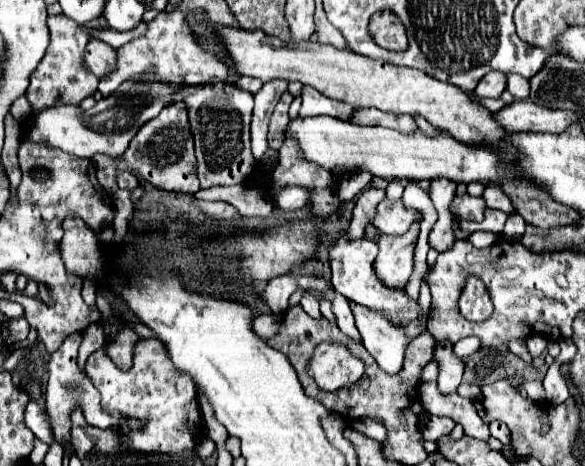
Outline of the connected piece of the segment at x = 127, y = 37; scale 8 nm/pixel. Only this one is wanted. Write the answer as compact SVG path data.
M141 21L139 25L130 31L118 32L113 29L108 30L93 30L91 32L92 38L99 38L103 42L109 44L114 49L117 49L127 42L134 40L143 35L147 30L147 22Z

